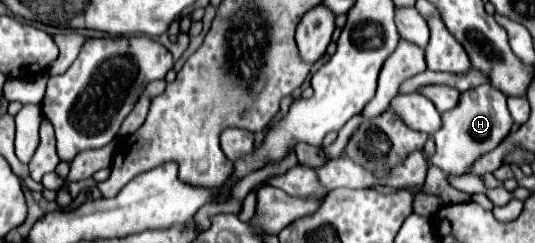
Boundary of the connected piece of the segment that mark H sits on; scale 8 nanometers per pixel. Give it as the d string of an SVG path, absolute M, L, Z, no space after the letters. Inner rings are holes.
M481 85L461 93L459 105L443 113L441 117L443 127L433 135L435 153L427 159L427 167L439 167L445 173L445 177L467 175L473 163L485 153L493 151L509 135L513 127L513 119L507 109L507 97L491 85Z

